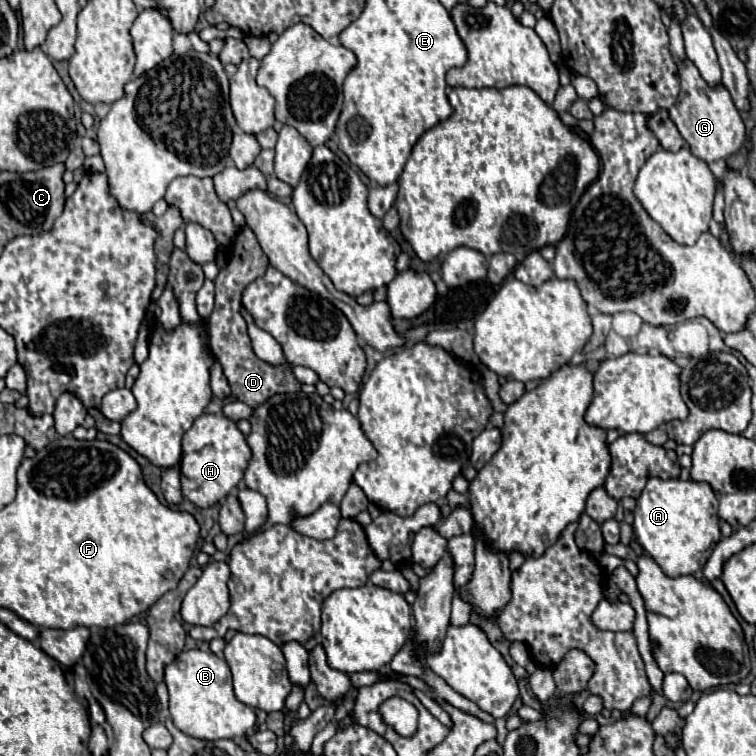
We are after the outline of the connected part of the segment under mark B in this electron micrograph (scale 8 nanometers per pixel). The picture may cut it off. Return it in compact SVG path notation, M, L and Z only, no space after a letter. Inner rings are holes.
M190 649L182 651L168 667L164 677L170 693L170 715L174 725L196 739L216 741L244 737L256 725L254 709L240 703L232 691L230 667L224 659L216 657L210 651Z

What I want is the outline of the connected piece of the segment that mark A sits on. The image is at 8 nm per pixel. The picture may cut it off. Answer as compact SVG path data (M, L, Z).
M648 479L634 511L634 535L644 551L668 577L692 575L704 567L712 547L720 541L716 497L708 483L682 479Z

